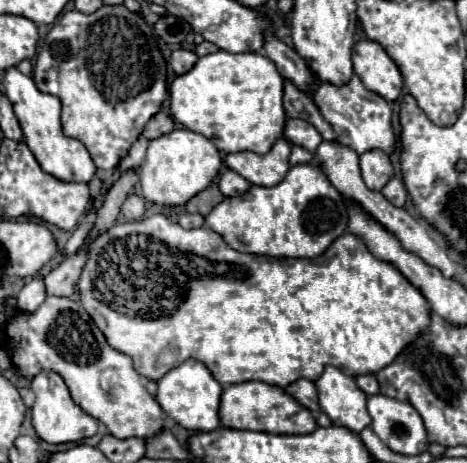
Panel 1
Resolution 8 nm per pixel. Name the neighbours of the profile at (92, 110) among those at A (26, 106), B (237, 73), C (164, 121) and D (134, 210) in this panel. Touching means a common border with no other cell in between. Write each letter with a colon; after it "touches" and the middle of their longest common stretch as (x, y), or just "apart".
A: touches (61, 124)
B: touches (168, 93)
C: touches (149, 120)
D: apart

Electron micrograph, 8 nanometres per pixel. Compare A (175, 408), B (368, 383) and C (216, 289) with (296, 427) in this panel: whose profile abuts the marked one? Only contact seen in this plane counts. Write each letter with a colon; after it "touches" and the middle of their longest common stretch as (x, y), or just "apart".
A: touches (218, 407)
B: apart
C: touches (256, 380)

